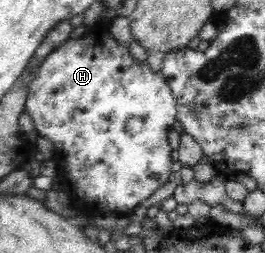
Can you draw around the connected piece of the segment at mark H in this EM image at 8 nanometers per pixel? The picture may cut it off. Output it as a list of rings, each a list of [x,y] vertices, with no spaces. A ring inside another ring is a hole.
[[[101,20],[83,36],[68,39],[51,51],[29,84],[25,111],[31,116],[37,133],[54,143],[51,156],[61,170],[60,176],[66,190],[83,198],[89,205],[90,214],[127,212],[129,216],[136,217],[134,208],[166,184],[168,176],[176,167],[170,159],[173,150],[169,146],[167,133],[170,127],[178,127],[177,110],[174,95],[161,71],[150,70],[146,60],[136,63],[128,48],[122,48],[112,40],[108,29],[108,23],[102,23]],[[131,116],[143,120],[141,131],[135,135],[129,135],[124,129],[126,120]]]

